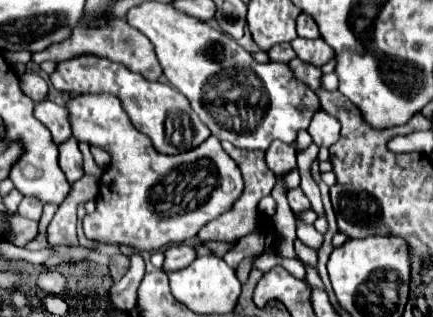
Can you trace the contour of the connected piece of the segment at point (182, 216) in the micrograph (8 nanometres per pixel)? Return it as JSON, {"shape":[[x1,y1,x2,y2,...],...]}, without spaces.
{"shape":[[79,94,79,96,71,96,65,102,65,108,69,110,71,116,73,136,79,142,97,146,111,156,111,164,105,168,99,182,97,210,95,214,87,214,83,220,85,236,93,242,127,244,139,252,159,250,163,246,195,238,195,234,207,222,227,212,227,208,231,208,231,204,235,204,235,200,239,200,239,196,243,194,243,174,239,174,239,166,235,164,235,160,231,160,231,156,227,156,227,152,223,152,221,142,215,136,211,136,199,148,193,148,189,152,179,152,175,156,167,156,157,152,151,140,131,124,117,96]]}

